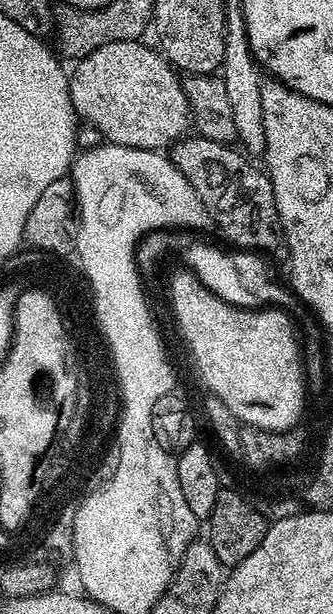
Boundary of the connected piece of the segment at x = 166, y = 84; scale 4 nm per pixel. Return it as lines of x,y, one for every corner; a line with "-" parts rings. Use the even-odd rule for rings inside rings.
143,41
135,42
115,42
114,44
102,44
102,48
98,48
94,52
90,52
86,57
79,59
75,63
76,67
71,67
70,77
68,80
68,91
70,92
70,100
76,109
77,119
83,120
93,130
101,133
103,141
113,146
129,146
135,150
151,150
153,152
164,152
173,144
185,137
190,130
190,111
188,101
186,100
186,92
184,91
184,83
181,75
177,73
171,62
164,57
159,49
151,50
148,46
143,46

